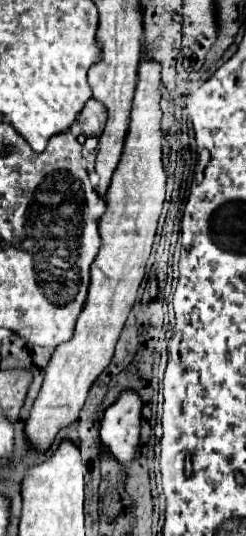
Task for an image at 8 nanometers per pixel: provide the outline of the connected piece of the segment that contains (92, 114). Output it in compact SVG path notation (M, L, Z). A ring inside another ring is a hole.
M89 99L85 103L85 107L81 109L81 115L77 117L77 121L81 127L87 129L89 137L99 137L105 127L105 121L107 121L107 111L105 111L105 107L101 107L99 101Z

